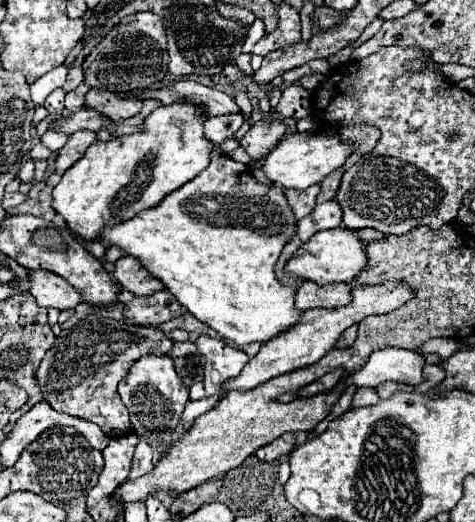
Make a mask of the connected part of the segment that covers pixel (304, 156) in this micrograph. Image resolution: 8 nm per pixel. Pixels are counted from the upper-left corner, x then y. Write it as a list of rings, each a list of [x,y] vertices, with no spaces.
[[[295,132],[285,136],[285,140],[265,158],[265,174],[275,186],[305,190],[319,184],[325,176],[341,168],[345,160],[355,152],[353,144],[341,142],[341,138],[331,138],[321,132]]]

